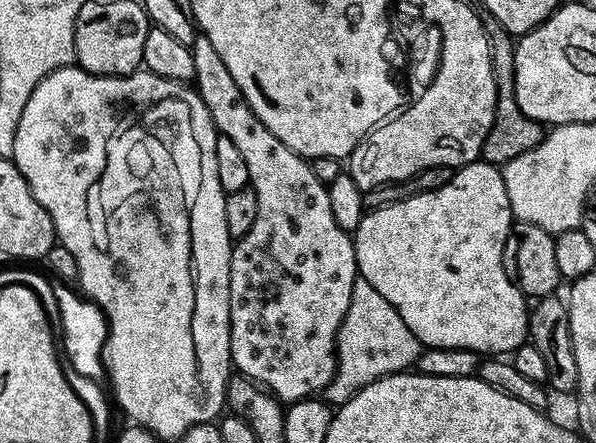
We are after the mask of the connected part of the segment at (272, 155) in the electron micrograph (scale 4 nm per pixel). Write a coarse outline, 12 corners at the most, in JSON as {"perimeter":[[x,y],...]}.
{"perimeter":[[206,36],[193,87],[256,222],[230,250],[230,358],[283,405],[325,393],[360,279],[326,185]]}

